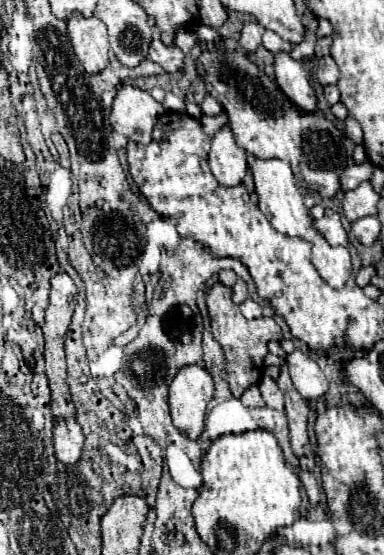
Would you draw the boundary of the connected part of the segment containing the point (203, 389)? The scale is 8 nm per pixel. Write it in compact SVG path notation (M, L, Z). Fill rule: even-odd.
M200 364L180 368L170 384L168 404L172 422L182 434L192 440L196 440L204 430L204 414L212 394L212 376Z

